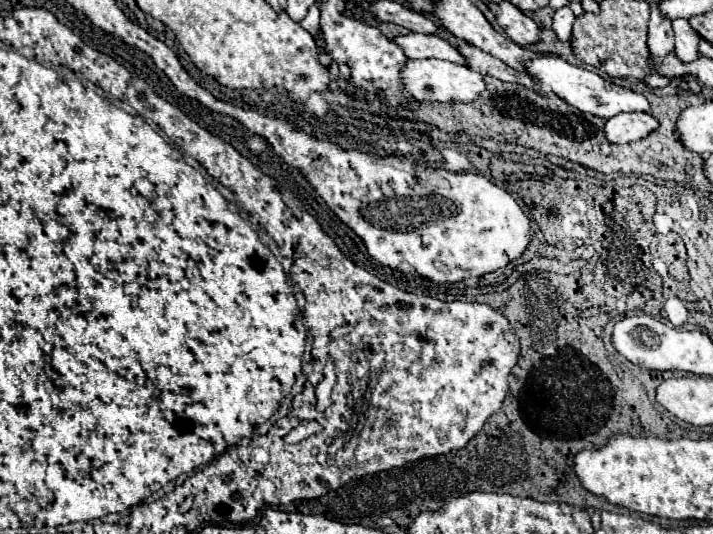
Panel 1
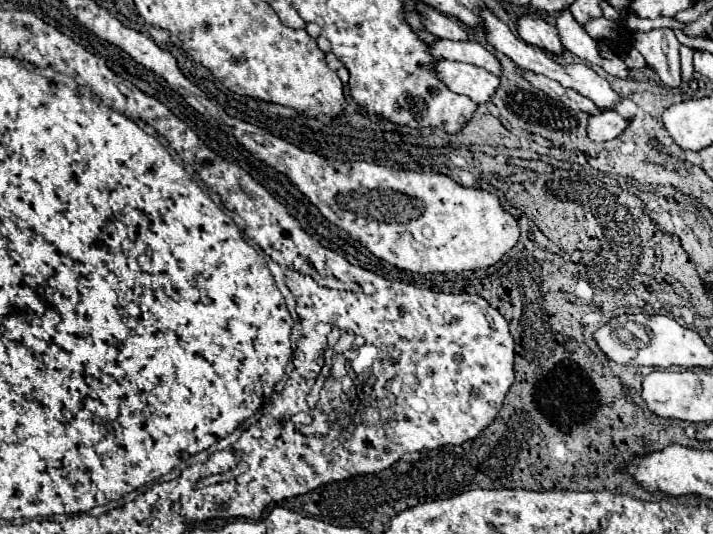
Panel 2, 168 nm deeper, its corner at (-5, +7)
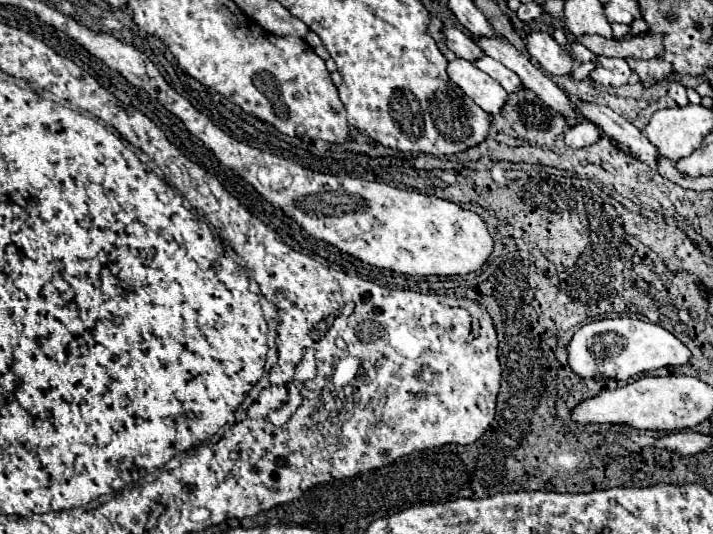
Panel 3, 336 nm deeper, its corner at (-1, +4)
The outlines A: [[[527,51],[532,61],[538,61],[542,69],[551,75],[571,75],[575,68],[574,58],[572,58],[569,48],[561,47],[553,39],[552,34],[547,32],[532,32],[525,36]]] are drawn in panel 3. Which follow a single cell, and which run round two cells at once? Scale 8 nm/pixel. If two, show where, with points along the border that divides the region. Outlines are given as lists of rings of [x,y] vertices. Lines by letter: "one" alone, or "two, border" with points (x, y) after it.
A: one

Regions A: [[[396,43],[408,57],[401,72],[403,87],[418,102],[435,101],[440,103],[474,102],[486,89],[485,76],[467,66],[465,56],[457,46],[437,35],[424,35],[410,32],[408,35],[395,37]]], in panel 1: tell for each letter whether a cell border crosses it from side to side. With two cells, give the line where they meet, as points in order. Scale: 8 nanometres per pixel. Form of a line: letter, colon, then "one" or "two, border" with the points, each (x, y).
A: two, border (408, 60), (415, 58), (439, 58), (466, 66)

